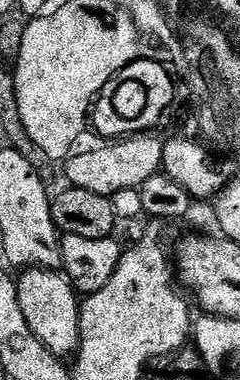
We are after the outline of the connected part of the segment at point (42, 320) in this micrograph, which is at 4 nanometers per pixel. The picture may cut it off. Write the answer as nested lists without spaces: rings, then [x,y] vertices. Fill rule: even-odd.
[[[28,269],[17,278],[20,311],[32,327],[32,335],[56,356],[66,359],[77,354],[80,339],[80,294],[66,274],[57,269]]]

